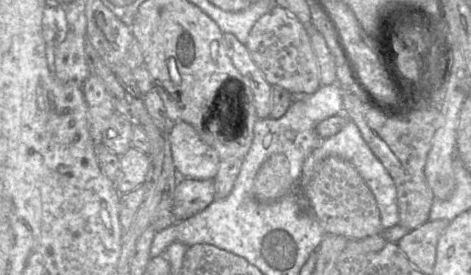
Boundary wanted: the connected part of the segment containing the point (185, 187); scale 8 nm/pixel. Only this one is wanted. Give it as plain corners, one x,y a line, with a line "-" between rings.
181,177
174,192
172,212
176,222
186,220
207,208
215,200
214,179

